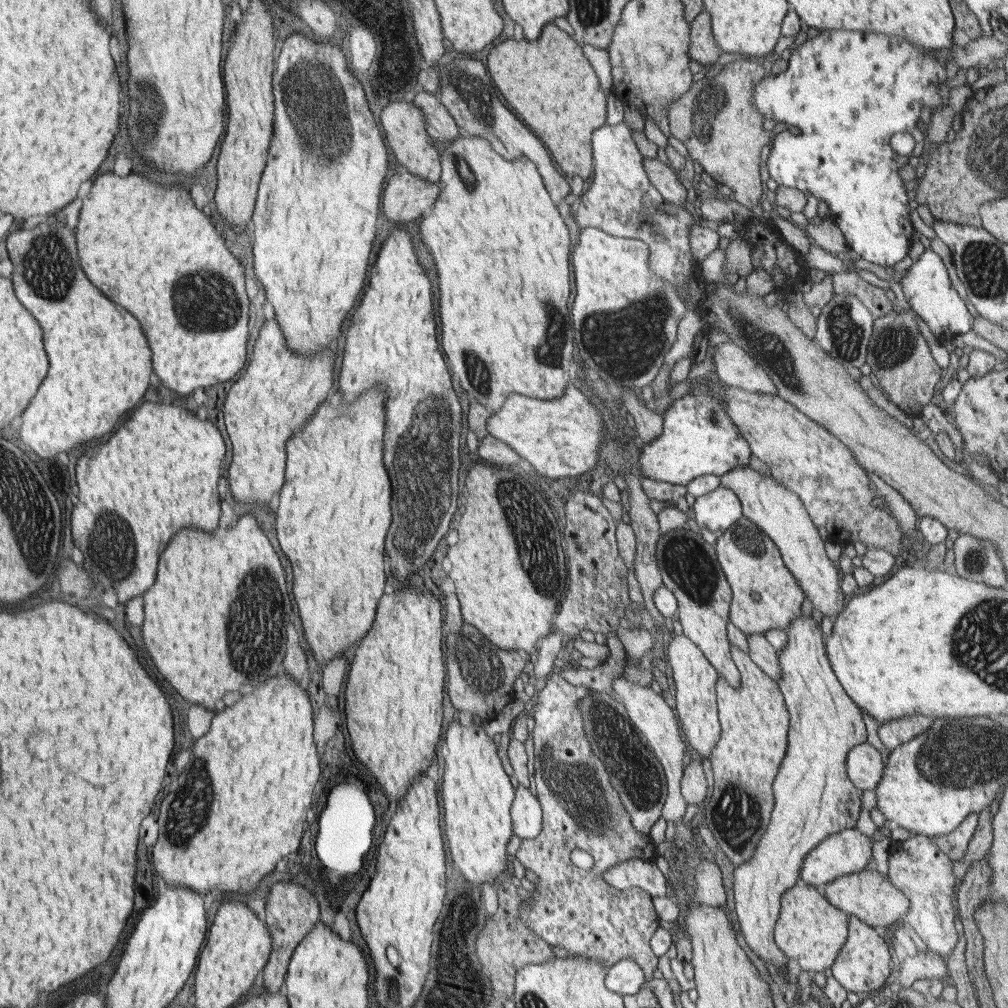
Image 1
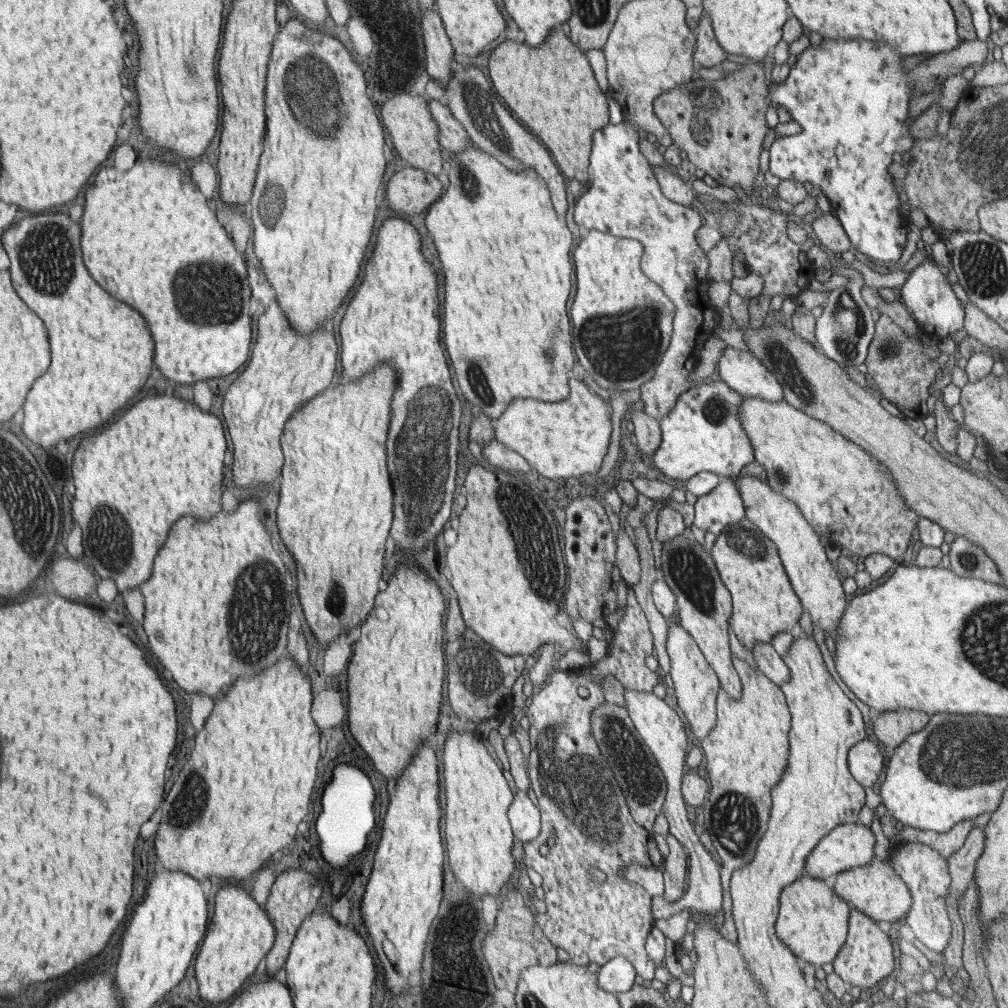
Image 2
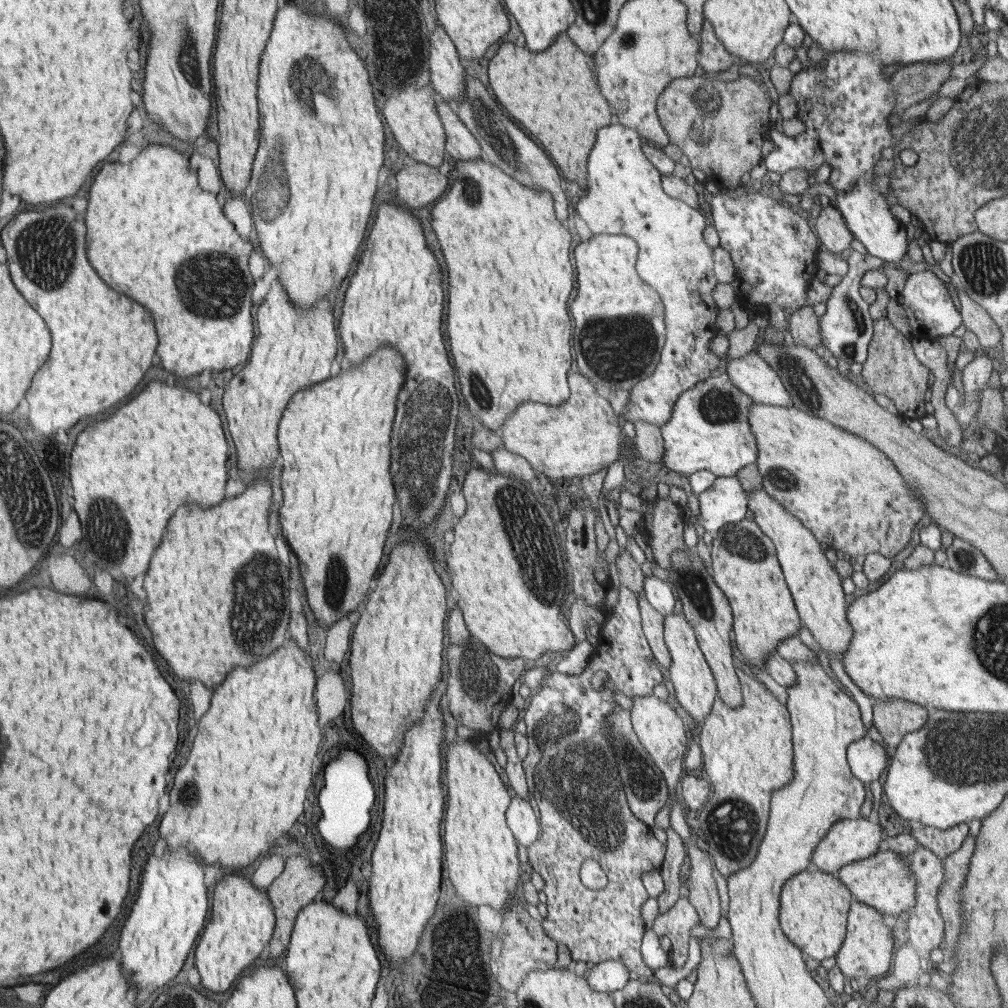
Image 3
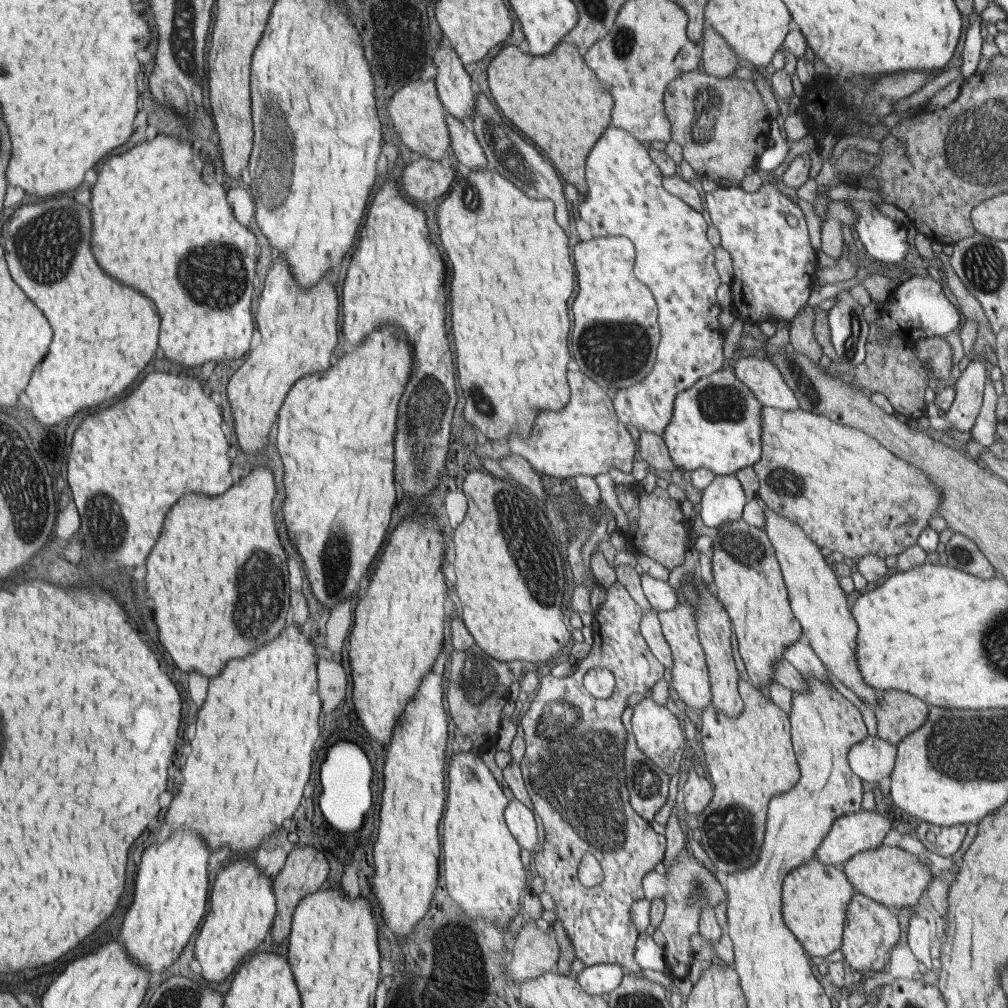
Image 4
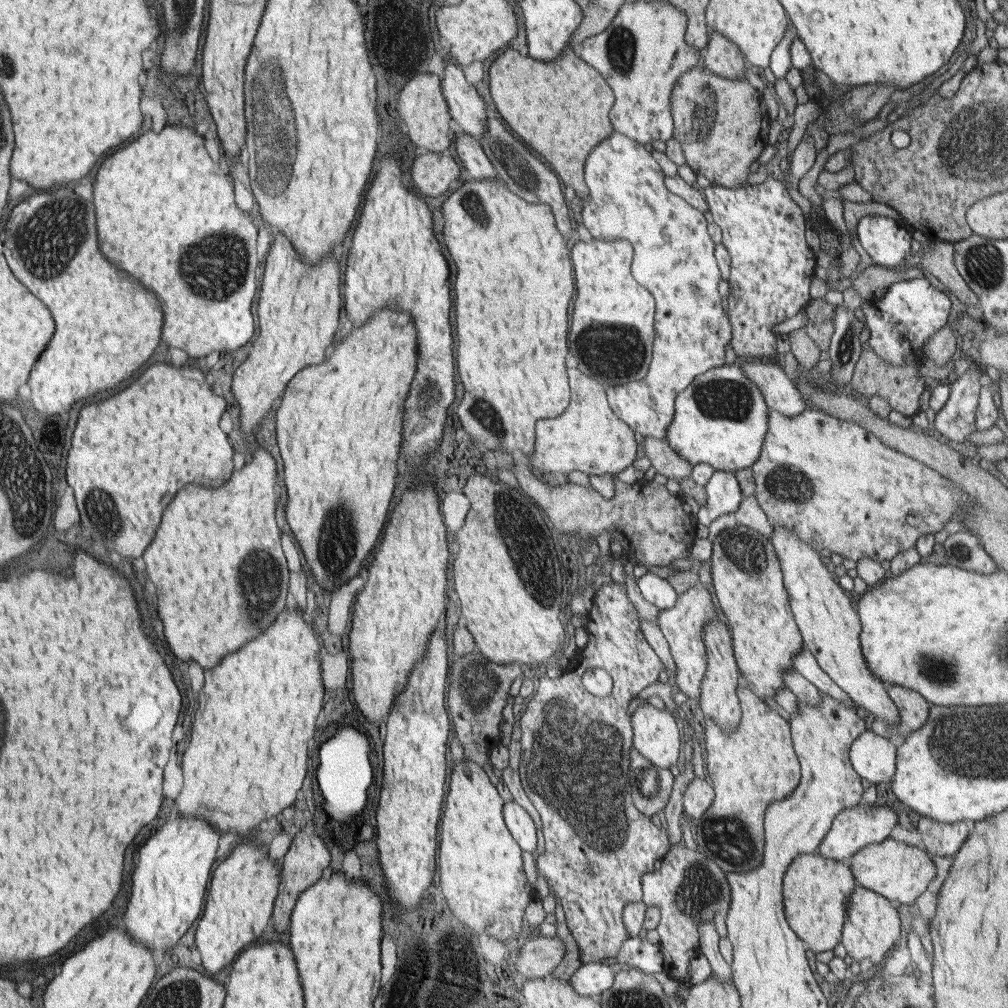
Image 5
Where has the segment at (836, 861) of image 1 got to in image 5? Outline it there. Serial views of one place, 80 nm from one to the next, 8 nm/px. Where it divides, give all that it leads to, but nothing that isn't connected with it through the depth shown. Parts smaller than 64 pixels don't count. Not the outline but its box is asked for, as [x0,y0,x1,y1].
[817,803,898,861]

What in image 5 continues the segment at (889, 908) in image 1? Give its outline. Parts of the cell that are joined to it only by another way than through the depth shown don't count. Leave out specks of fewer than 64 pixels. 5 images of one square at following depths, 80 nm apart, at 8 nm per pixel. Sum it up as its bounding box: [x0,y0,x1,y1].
[848,836,937,904]

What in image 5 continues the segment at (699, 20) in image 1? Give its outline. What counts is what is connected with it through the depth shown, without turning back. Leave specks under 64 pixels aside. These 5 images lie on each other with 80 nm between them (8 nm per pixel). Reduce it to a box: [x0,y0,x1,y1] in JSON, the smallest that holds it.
[702,31,746,79]

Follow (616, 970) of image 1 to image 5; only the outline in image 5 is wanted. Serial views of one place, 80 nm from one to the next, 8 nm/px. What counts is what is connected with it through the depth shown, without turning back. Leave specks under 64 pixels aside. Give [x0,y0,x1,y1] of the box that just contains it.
[569,962,615,996]

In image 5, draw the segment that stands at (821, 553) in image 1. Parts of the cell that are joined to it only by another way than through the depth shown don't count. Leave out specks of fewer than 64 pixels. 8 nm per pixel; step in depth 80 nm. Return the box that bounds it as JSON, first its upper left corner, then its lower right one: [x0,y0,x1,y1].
[770,525,900,725]

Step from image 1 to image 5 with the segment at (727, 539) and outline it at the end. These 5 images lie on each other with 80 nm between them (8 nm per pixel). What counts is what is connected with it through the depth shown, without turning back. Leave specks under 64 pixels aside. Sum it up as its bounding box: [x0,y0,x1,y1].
[710,525,805,701]

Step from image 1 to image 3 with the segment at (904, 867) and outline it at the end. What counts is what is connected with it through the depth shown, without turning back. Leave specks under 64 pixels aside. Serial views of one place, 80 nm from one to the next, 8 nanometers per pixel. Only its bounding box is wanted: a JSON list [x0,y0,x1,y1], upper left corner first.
[906,845,944,960]

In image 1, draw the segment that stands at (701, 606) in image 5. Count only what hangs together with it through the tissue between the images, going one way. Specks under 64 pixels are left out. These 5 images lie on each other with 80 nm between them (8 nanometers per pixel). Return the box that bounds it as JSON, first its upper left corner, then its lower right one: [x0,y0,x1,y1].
[665,635,721,760]

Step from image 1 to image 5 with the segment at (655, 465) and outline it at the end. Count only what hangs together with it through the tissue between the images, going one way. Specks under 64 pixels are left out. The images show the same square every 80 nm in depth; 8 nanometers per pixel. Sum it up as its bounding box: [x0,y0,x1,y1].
[666,364,768,471]

